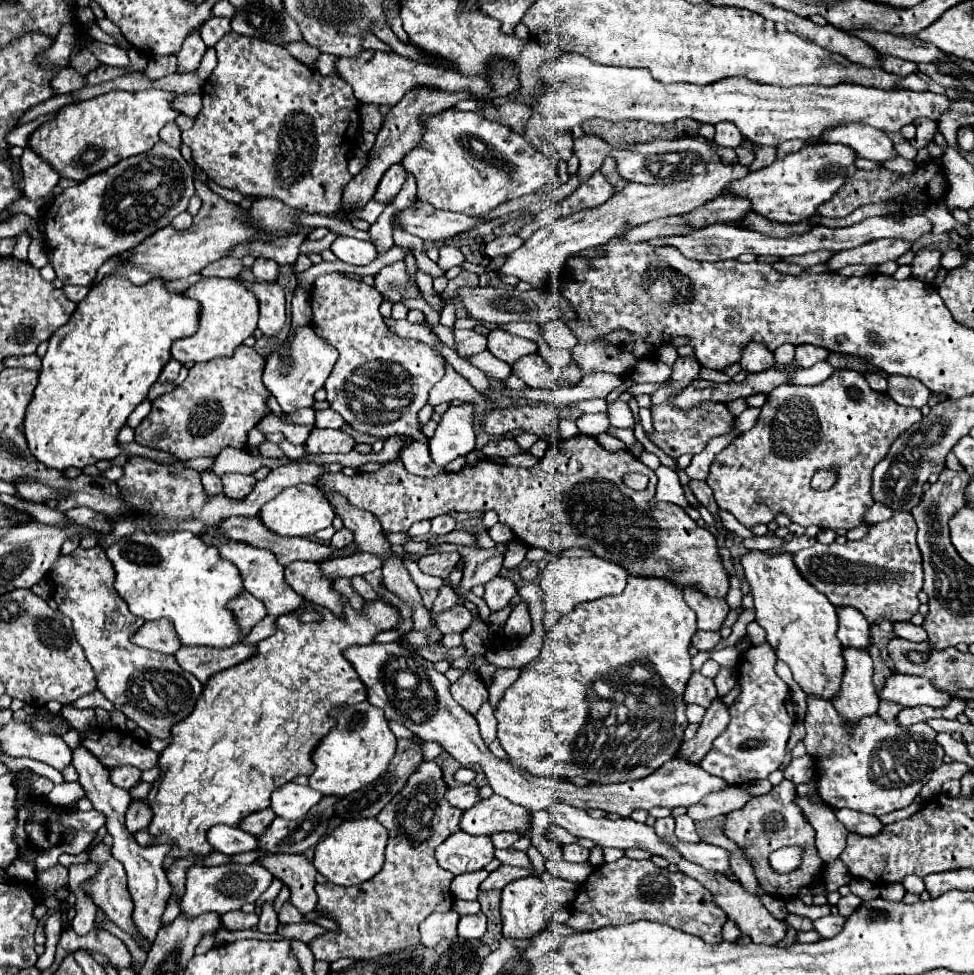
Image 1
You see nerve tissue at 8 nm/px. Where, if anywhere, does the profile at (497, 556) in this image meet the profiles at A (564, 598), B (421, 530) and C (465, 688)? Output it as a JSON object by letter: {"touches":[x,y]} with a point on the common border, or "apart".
{"A":"apart","B":"apart","C":"apart"}

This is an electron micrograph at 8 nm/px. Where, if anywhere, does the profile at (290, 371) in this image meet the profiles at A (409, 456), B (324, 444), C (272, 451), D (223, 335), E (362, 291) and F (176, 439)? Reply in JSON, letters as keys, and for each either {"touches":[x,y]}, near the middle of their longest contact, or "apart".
{"A":"apart","B":"apart","C":"apart","D":"apart","E":{"touches":[332,345]},"F":{"touches":[261,378]}}

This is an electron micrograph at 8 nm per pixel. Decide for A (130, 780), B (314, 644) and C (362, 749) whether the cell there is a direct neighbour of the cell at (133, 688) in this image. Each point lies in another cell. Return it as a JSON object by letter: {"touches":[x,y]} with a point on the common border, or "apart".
{"A":"apart","B":{"touches":[188,714]},"C":"apart"}

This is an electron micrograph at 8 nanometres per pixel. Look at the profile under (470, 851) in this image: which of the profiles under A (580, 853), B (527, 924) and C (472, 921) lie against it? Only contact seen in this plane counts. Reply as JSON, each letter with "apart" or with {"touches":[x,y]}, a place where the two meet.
{"A":"apart","B":"apart","C":"apart"}

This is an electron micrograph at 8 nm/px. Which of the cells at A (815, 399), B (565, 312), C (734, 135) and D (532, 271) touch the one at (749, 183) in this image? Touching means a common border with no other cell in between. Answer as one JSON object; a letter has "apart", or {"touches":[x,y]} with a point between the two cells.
{"A":"apart","B":"apart","C":"apart","D":{"touches":[733,181]}}

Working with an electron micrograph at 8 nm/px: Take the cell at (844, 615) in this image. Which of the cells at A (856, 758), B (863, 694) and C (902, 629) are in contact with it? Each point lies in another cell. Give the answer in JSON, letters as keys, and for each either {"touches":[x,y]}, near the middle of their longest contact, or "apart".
{"A":"apart","B":{"touches":[856,648]},"C":"apart"}

